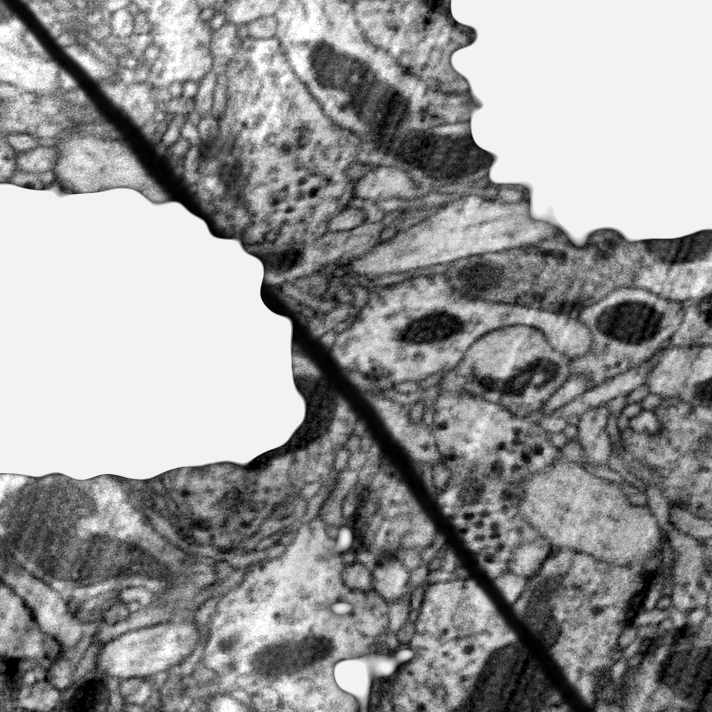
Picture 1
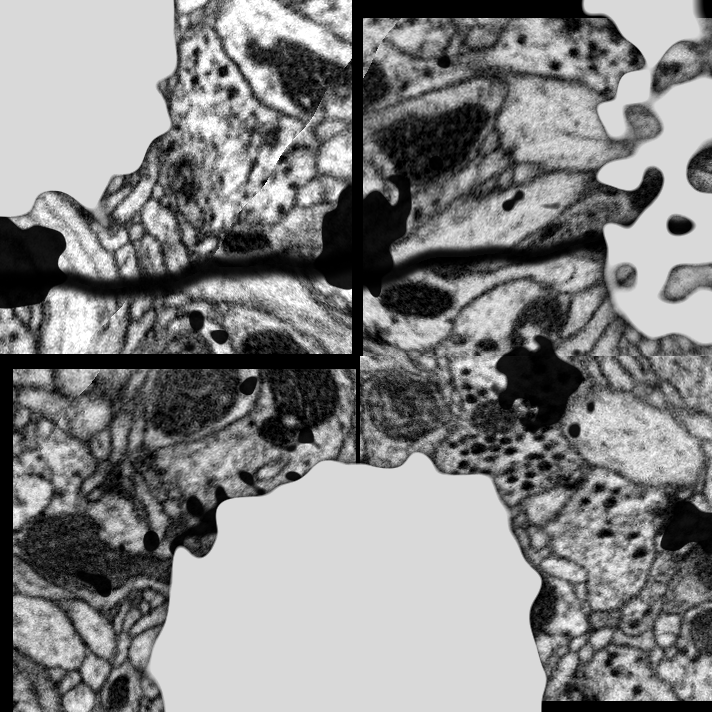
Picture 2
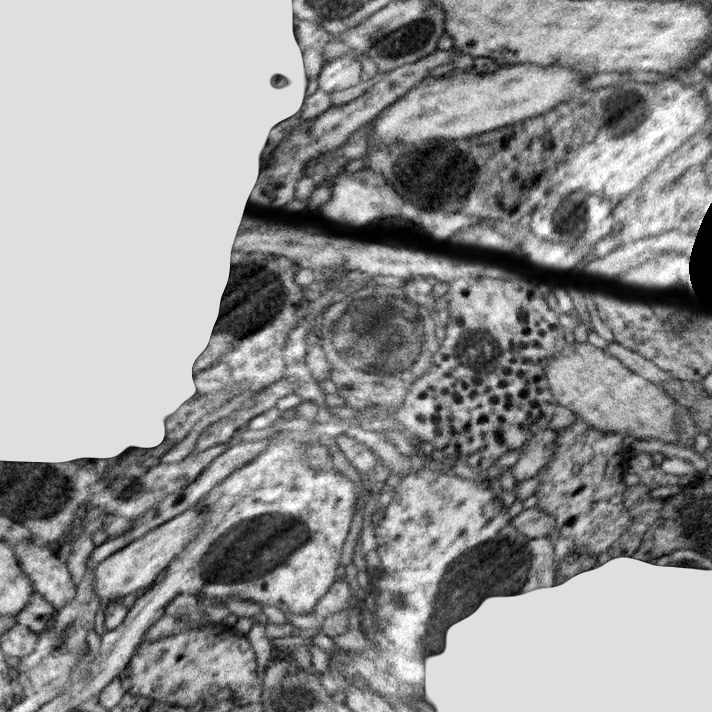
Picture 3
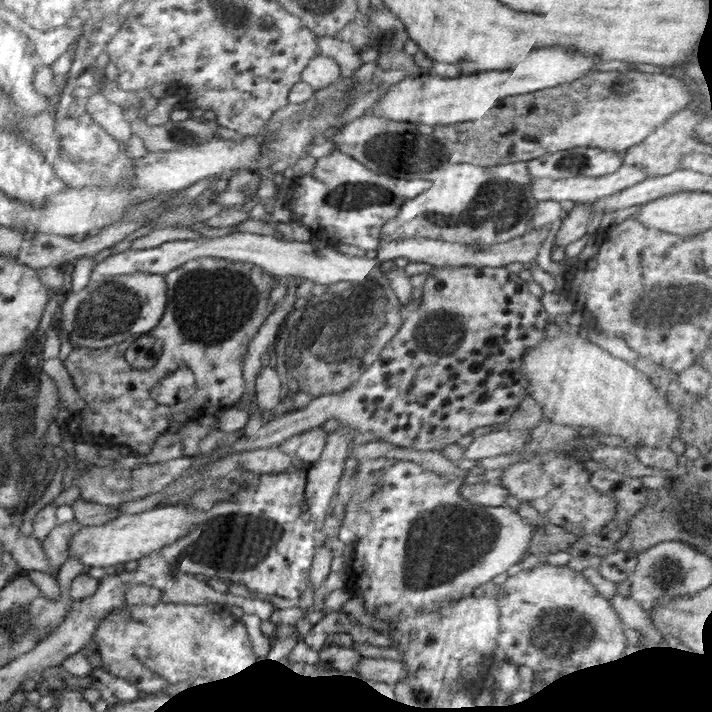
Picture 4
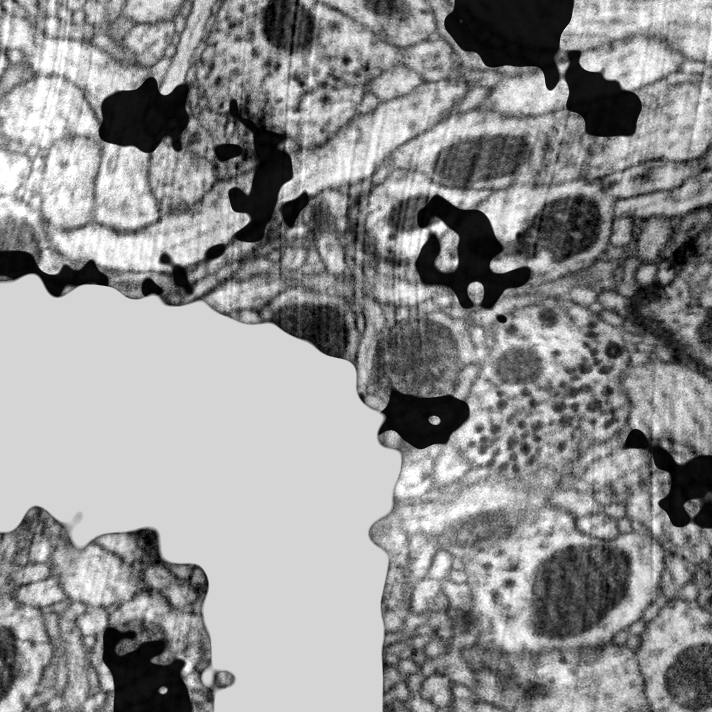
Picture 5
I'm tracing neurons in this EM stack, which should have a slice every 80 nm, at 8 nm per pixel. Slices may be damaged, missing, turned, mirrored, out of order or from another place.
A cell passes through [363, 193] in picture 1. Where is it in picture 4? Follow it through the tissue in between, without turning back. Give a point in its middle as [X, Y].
[322, 70]

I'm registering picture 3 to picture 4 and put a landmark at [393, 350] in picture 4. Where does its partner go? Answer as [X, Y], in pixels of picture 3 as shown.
[437, 365]

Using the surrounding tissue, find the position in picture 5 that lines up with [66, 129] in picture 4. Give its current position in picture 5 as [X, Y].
[166, 160]

